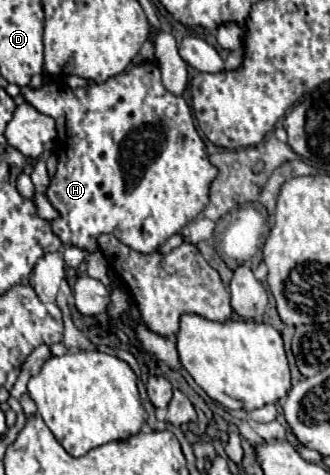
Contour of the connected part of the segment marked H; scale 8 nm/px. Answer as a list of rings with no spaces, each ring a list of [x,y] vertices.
[[[138,64],[122,74],[110,76],[102,84],[82,88],[64,88],[54,80],[44,80],[36,90],[22,86],[20,94],[38,112],[56,120],[58,138],[54,154],[58,158],[58,172],[50,180],[46,196],[60,212],[60,218],[52,222],[52,230],[64,246],[92,250],[100,234],[114,234],[132,250],[152,254],[172,234],[192,222],[208,204],[208,190],[218,168],[208,160],[206,144],[194,128],[184,98],[170,94],[162,86],[158,64]]]

